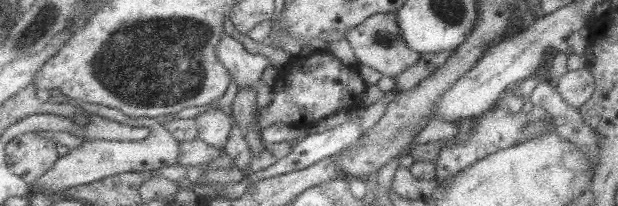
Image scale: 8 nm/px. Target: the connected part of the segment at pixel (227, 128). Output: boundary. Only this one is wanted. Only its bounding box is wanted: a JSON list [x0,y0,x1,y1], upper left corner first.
[196,107,235,149]

